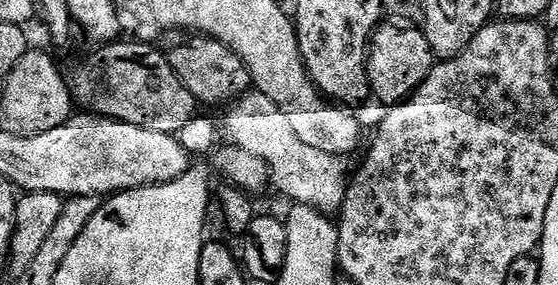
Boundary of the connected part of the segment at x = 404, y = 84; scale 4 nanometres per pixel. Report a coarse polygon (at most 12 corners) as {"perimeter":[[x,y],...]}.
{"perimeter":[[378,25],[369,91],[400,105],[435,64],[420,28]]}

